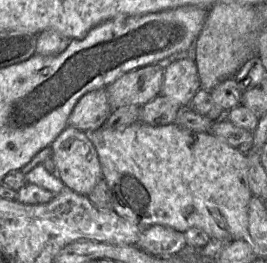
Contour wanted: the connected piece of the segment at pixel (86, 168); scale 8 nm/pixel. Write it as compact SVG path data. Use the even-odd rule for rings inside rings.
M68 125L50 147L56 175L72 191L87 196L103 179L97 151L84 131Z

